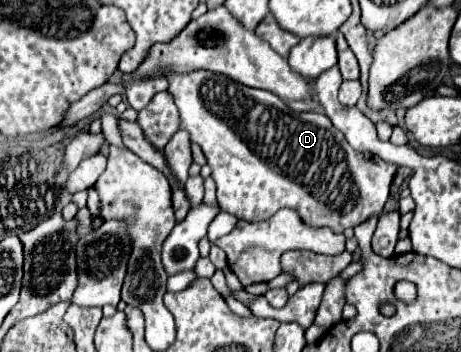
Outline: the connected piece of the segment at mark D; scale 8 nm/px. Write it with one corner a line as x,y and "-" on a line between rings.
198,70
190,74
168,74
166,78
170,82
168,92
174,96
180,110
180,128
202,148
208,166
212,168
222,210
248,222
260,222
288,206
302,216
304,224
314,228
328,226
334,232
344,232
346,228
354,228
368,218
382,214
396,164
384,162
378,156
366,158
362,152
352,150
342,132
338,132
322,112
292,112
286,102
272,92
244,86
216,72

